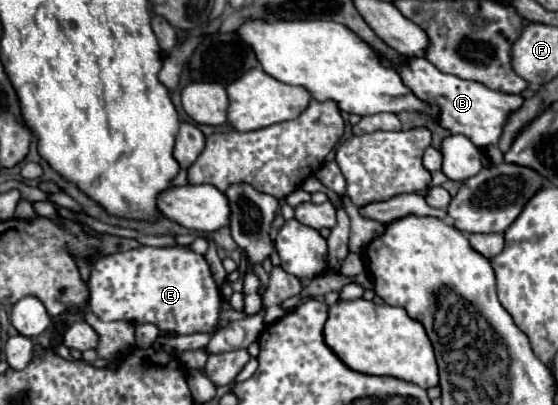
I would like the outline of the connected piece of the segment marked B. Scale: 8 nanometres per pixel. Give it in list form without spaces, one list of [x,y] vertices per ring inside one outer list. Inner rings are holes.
[[[378,53],[378,59],[382,65],[392,67],[402,77],[404,85],[424,103],[438,107],[438,125],[448,129],[450,133],[466,135],[476,147],[488,147],[496,145],[502,133],[504,119],[510,111],[518,109],[522,105],[520,95],[506,95],[500,91],[492,91],[476,81],[466,81],[456,75],[446,75],[438,71],[432,63],[428,63],[424,57],[406,57],[406,61],[392,61],[386,55]]]

